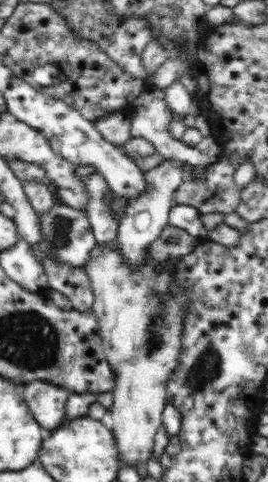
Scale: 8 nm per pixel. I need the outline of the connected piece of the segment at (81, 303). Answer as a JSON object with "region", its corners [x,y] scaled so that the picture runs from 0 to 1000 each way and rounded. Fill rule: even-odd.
{"region":[[[164,537],[153,546],[179,577],[179,595],[254,614],[291,647],[343,643],[343,593],[306,554],[265,554]]]}

